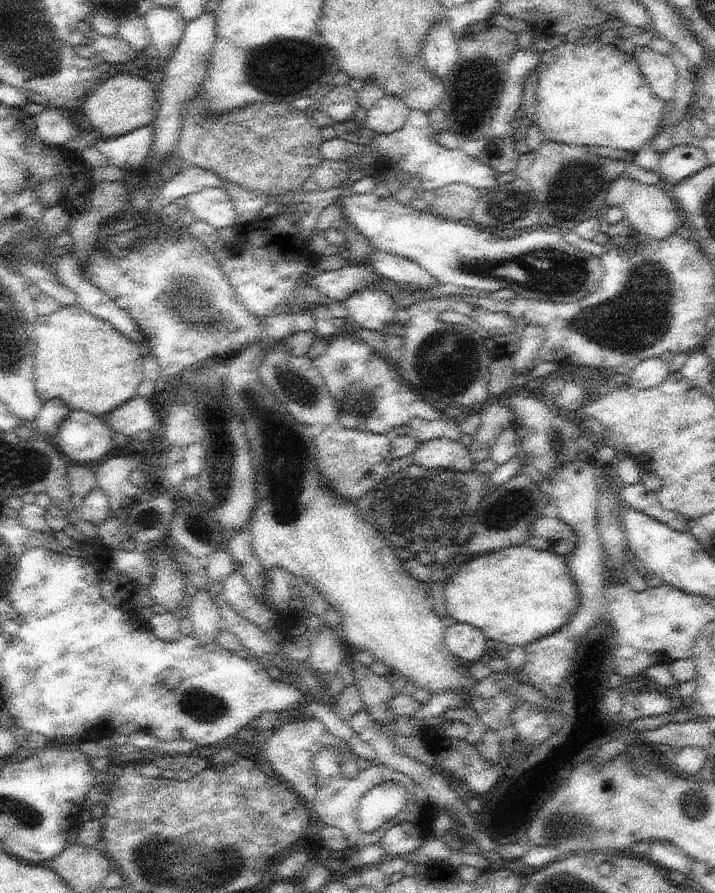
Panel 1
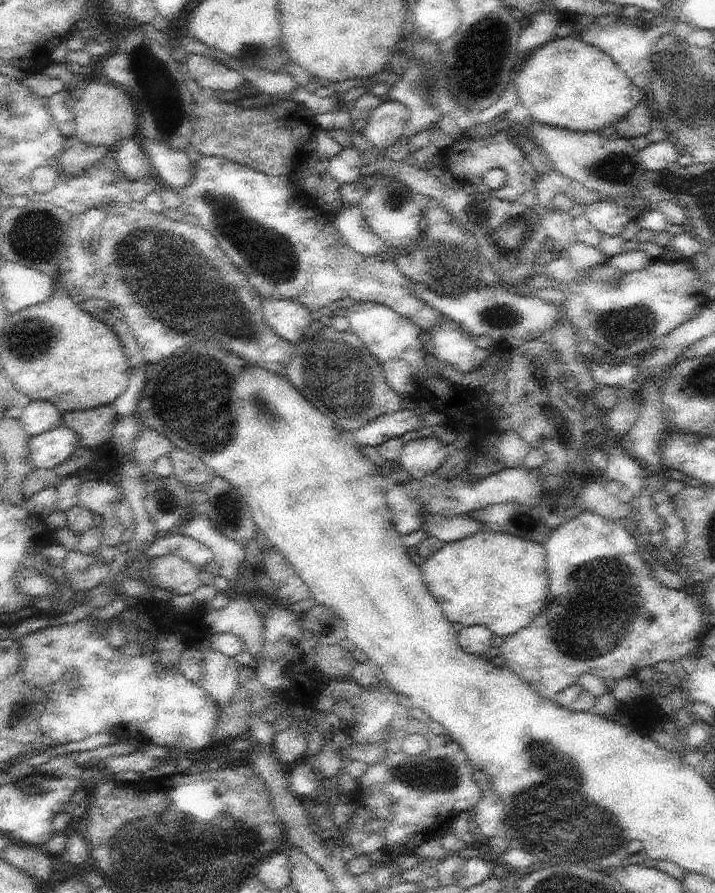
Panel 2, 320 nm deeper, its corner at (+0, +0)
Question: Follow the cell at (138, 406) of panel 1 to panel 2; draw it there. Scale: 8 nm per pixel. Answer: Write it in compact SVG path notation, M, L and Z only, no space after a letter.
M104 405L63 414L63 423L78 434L80 446L102 448L112 438L117 416L112 405Z

